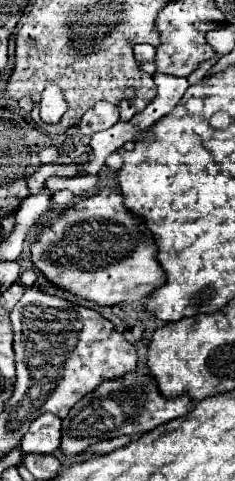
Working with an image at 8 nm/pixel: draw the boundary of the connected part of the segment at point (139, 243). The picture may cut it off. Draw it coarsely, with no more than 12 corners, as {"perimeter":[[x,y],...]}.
{"perimeter":[[102,188],[30,246],[54,286],[98,306],[164,284],[154,238]]}

